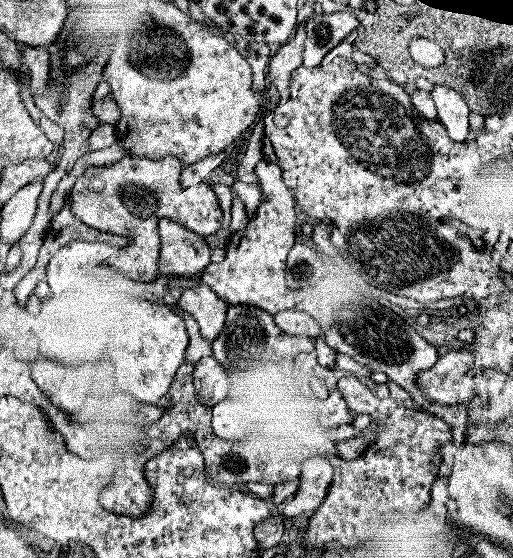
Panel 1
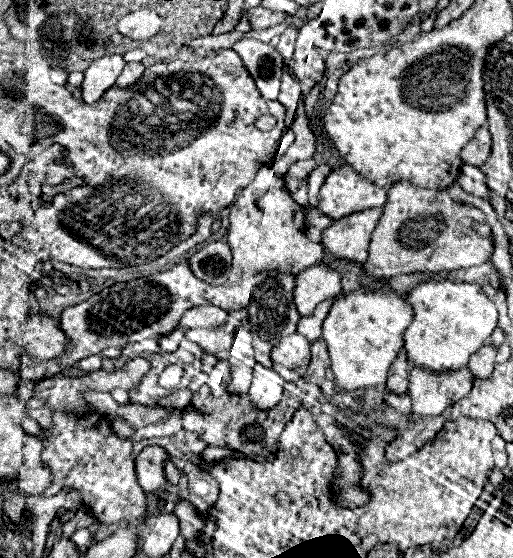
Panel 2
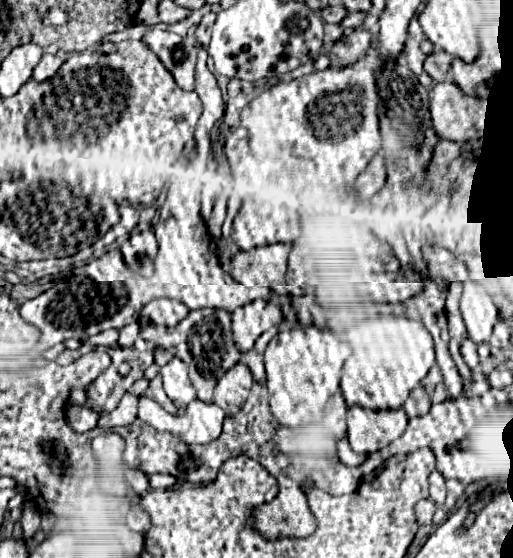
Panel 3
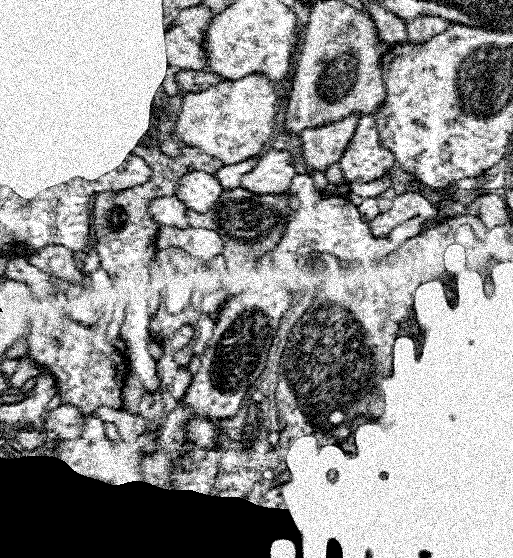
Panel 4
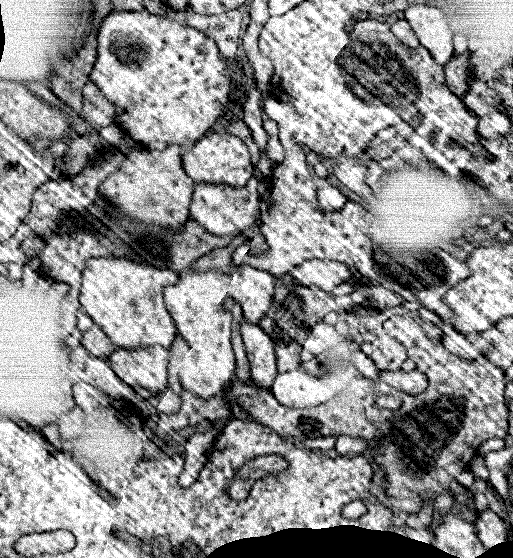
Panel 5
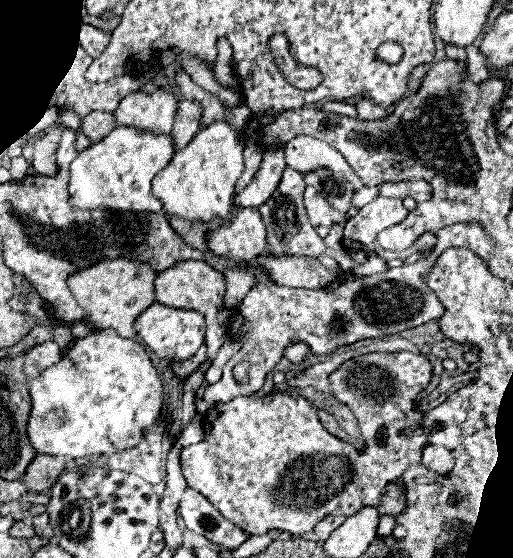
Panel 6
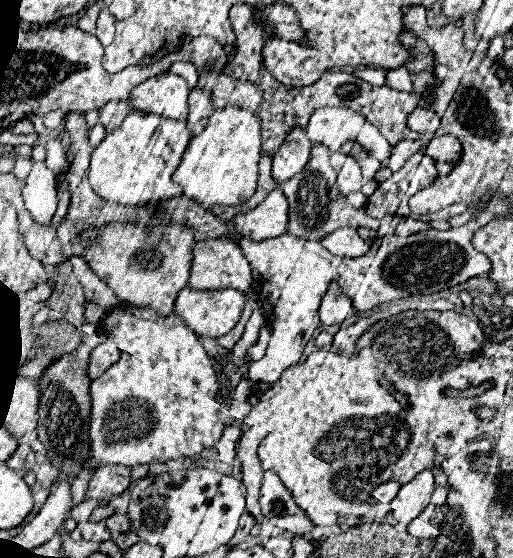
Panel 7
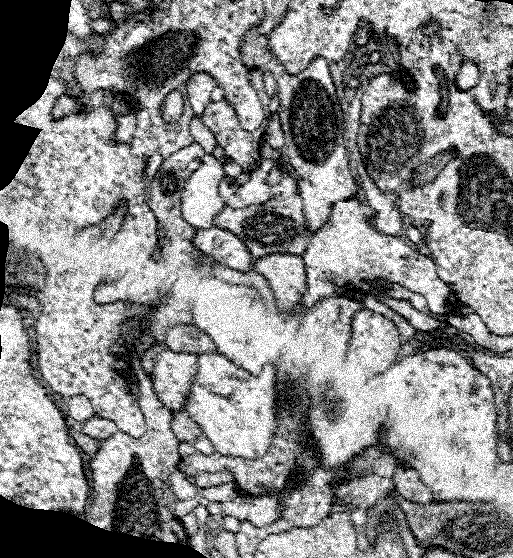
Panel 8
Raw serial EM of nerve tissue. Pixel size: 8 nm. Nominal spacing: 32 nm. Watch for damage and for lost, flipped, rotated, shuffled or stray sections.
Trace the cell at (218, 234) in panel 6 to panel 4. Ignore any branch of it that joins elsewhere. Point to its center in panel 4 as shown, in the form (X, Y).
(274, 172)

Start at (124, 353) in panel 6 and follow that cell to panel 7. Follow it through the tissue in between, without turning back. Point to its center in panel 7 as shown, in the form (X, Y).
(170, 394)

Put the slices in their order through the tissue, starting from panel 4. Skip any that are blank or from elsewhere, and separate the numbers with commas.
4, 2, 1, 3, 7, 8, 5, 6

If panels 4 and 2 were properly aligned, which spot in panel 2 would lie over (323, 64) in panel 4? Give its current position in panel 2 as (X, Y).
(431, 247)

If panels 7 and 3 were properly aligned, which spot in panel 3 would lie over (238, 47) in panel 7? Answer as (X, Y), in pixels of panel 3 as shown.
(303, 489)

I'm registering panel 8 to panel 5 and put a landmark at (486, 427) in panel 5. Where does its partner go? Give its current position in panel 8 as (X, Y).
(175, 5)

